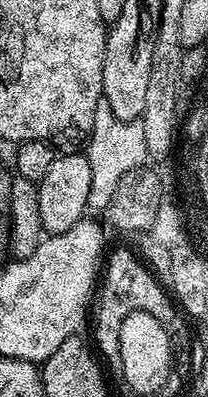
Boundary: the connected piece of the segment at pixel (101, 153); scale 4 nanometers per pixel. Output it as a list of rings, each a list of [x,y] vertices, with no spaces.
[[[104,98],[99,102],[95,110],[93,136],[85,146],[85,155],[91,163],[92,174],[91,193],[88,195],[90,211],[106,211],[123,174],[127,174],[127,170],[142,167],[148,161],[147,135],[149,134],[144,125],[115,118],[110,104]]]

